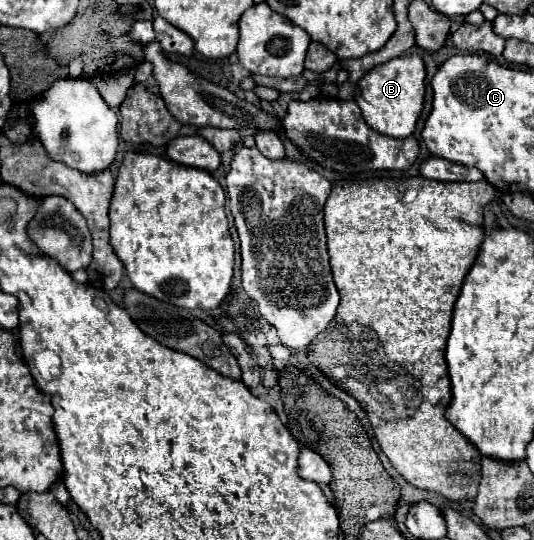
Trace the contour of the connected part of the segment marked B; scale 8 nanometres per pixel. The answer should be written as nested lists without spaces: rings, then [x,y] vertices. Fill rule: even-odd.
[[[404,54],[398,58],[392,58],[384,64],[374,66],[370,72],[366,72],[358,84],[354,100],[362,110],[362,116],[366,124],[386,136],[392,138],[406,138],[414,132],[416,120],[422,112],[422,100],[424,100],[424,62],[418,54]]]

